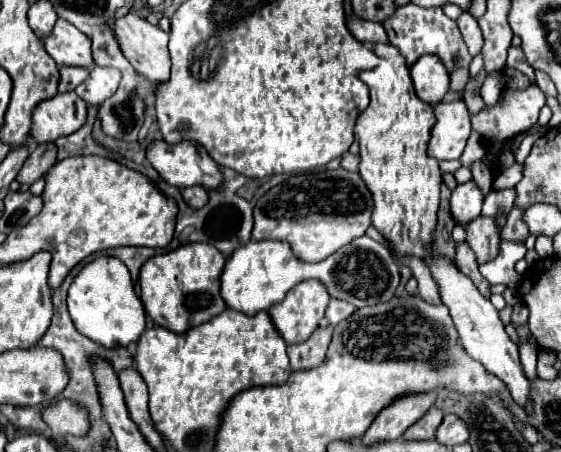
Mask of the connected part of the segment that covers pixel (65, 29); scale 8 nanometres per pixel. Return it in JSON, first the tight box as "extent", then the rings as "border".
{"extent":[43,20,93,68],"border":[[[57,20],[53,34],[43,40],[49,56],[59,66],[83,66],[93,68],[93,56],[91,56],[91,38],[85,36],[81,30],[77,30],[67,20]]]}

